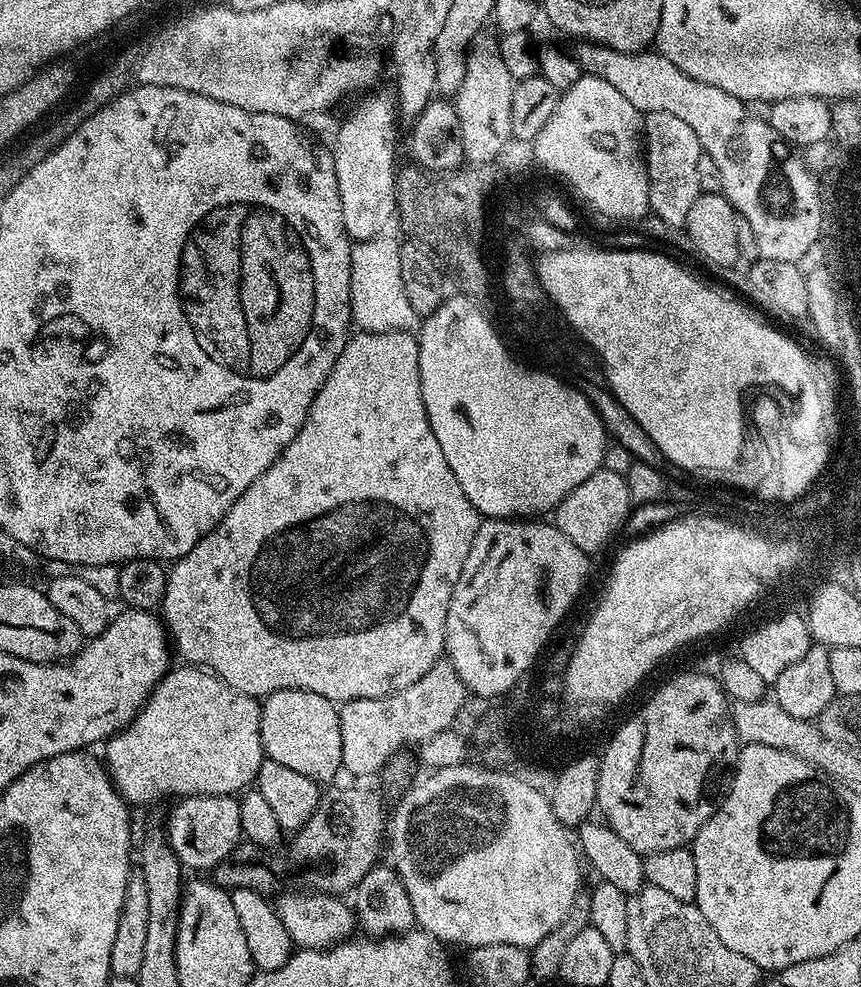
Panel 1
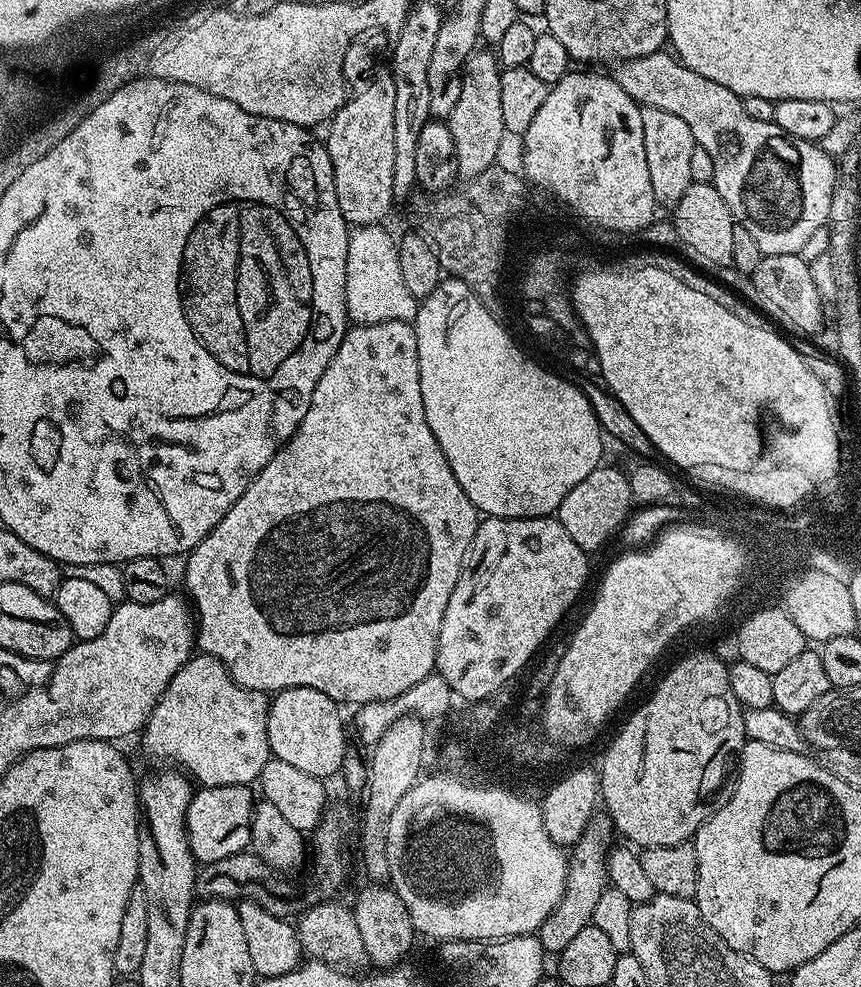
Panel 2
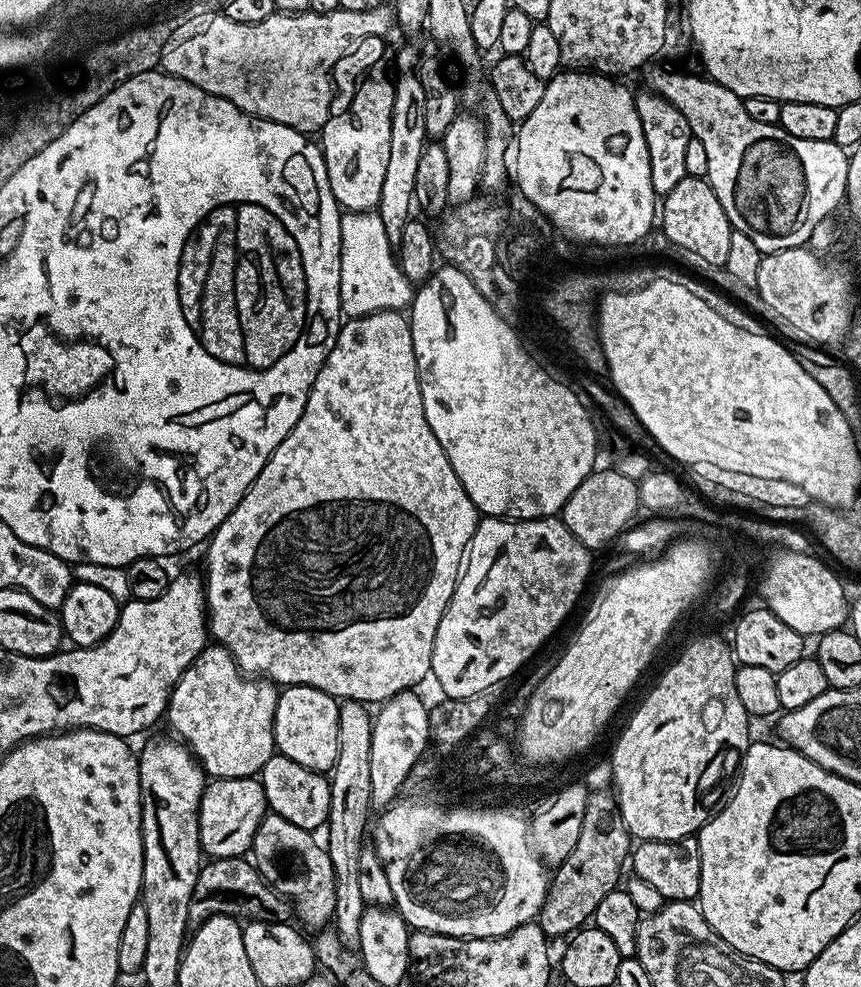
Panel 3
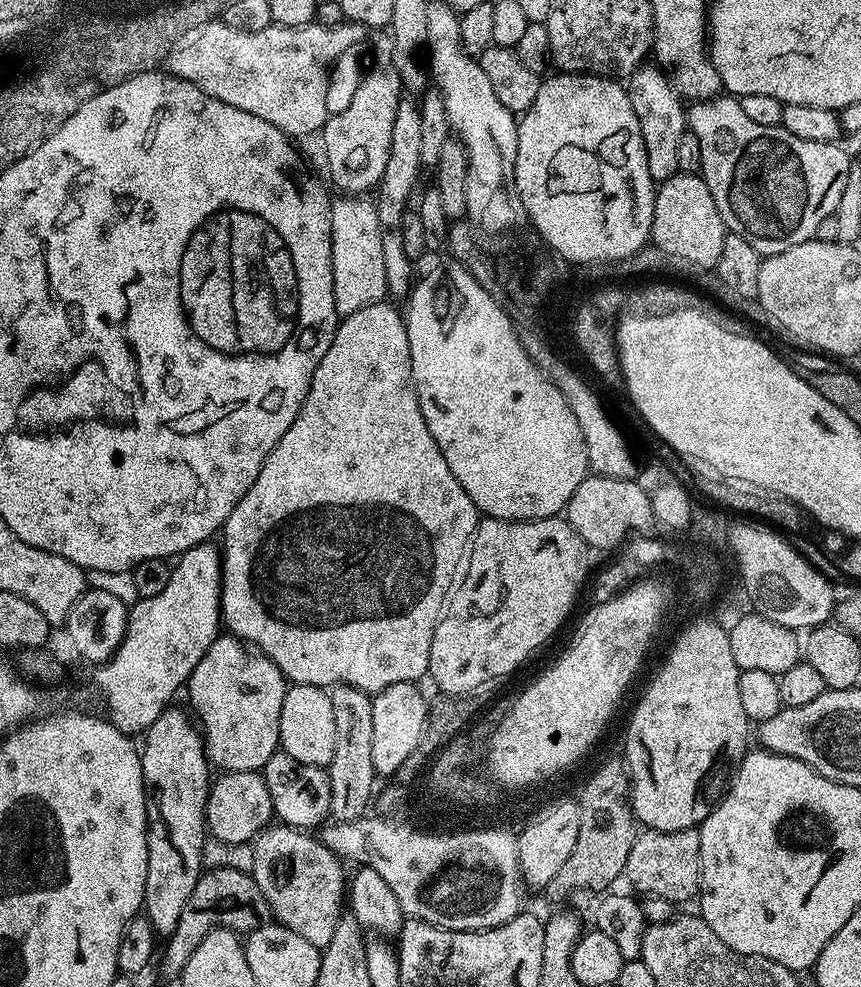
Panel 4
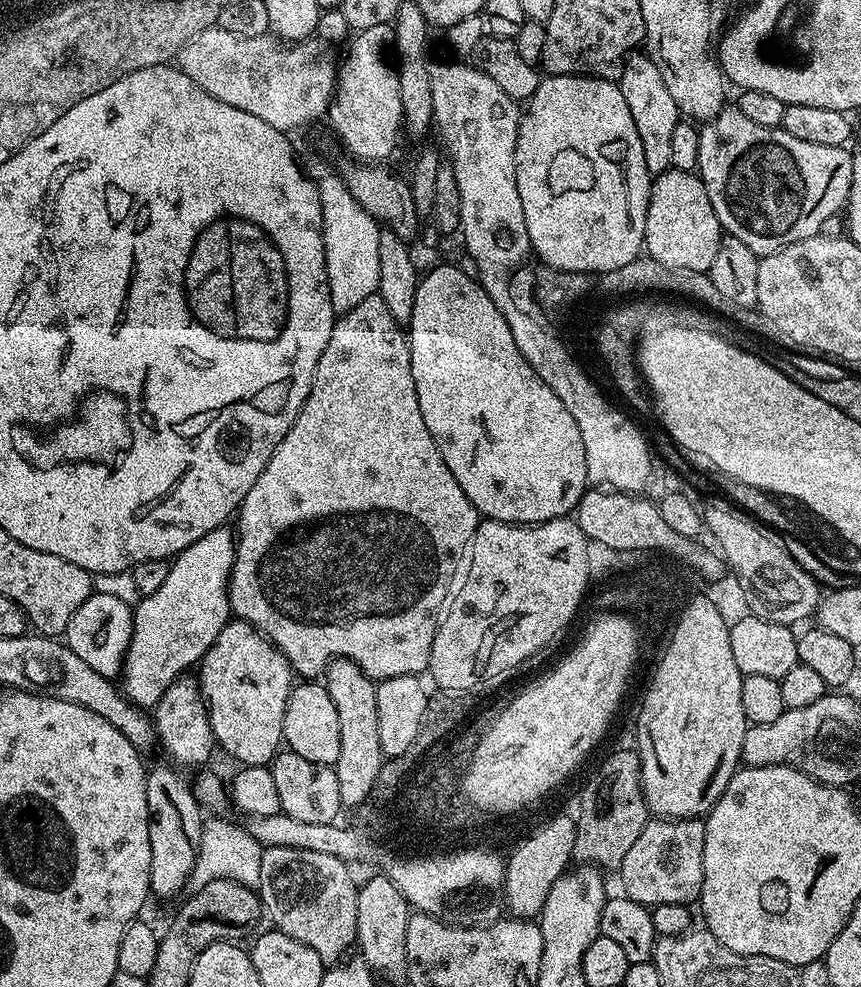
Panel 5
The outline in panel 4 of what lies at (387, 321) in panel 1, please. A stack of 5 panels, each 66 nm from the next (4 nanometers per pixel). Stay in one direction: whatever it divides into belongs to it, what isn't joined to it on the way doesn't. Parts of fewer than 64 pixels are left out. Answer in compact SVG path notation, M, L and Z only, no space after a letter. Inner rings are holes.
M340 194L332 200L330 226L332 227L332 269L334 270L334 306L337 317L343 318L362 310L362 306L379 304L388 296L386 270L382 263L382 226L378 222L375 203L356 194Z

